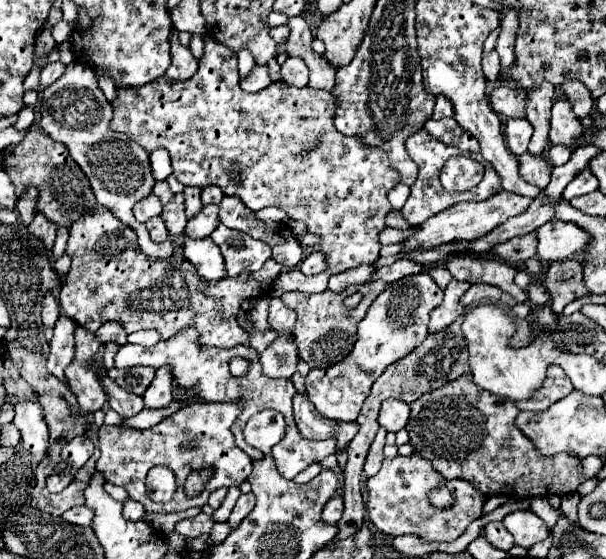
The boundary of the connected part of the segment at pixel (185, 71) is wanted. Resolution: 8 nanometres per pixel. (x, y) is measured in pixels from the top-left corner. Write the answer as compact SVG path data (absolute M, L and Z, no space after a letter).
M177 31L171 33L171 67L165 71L167 77L171 79L189 79L197 71L197 59L193 57L189 47L183 47L177 39Z

